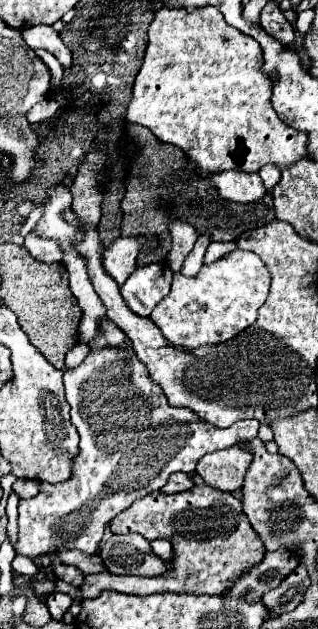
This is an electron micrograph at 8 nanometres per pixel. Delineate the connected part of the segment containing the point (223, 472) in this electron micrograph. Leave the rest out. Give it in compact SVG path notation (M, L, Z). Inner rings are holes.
M236 444L218 452L210 452L198 460L196 472L202 476L204 484L222 492L236 492L244 484L244 474L252 462L252 452L248 446Z

